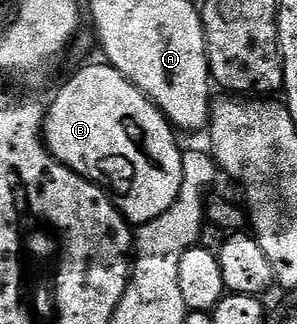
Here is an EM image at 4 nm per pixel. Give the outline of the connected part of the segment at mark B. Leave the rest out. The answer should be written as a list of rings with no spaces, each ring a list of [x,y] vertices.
[[[105,62],[80,68],[59,89],[50,107],[48,103],[45,108],[42,133],[50,154],[80,177],[105,188],[118,206],[118,212],[131,225],[141,225],[160,217],[180,193],[183,148],[174,140],[175,128],[133,83]]]

